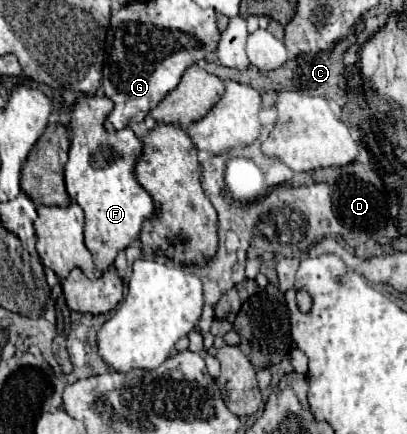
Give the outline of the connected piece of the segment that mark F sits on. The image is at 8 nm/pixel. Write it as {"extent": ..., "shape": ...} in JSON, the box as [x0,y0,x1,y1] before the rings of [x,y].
{"extent":[65,97,155,273],"shape":[[[83,97],[73,105],[73,117],[69,121],[71,127],[71,149],[69,149],[69,161],[65,165],[65,185],[73,201],[81,205],[85,211],[85,245],[93,255],[95,267],[99,273],[105,273],[109,265],[115,261],[117,253],[121,249],[127,249],[131,241],[139,239],[143,221],[153,217],[155,205],[151,195],[139,185],[133,169],[143,153],[143,143],[135,133],[129,135],[111,135],[105,129],[105,119],[113,109],[113,101],[107,97]]]}

